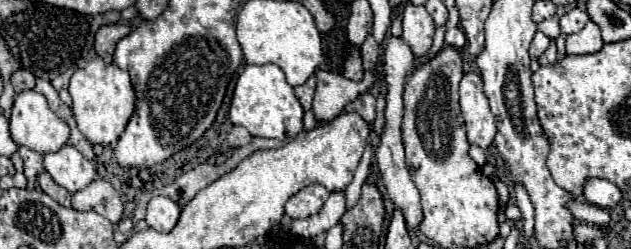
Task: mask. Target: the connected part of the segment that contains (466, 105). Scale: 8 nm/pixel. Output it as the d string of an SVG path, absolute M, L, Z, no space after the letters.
M466 72L460 80L460 112L466 122L468 142L488 148L494 142L496 120L490 112L488 98L482 92L482 76Z

